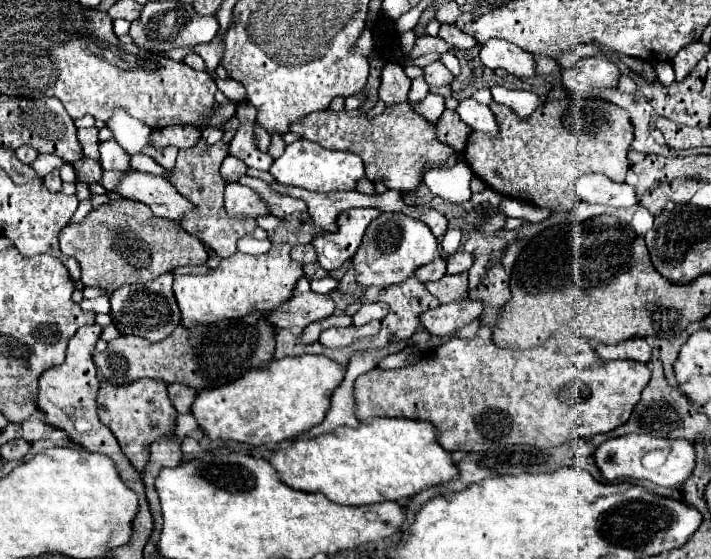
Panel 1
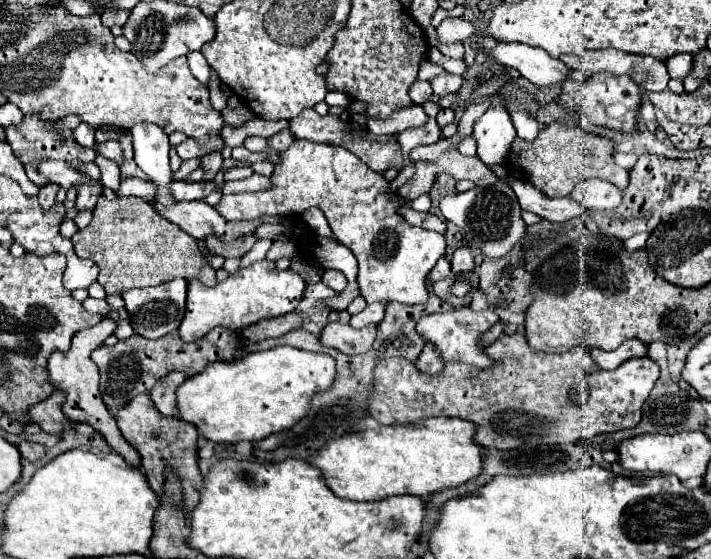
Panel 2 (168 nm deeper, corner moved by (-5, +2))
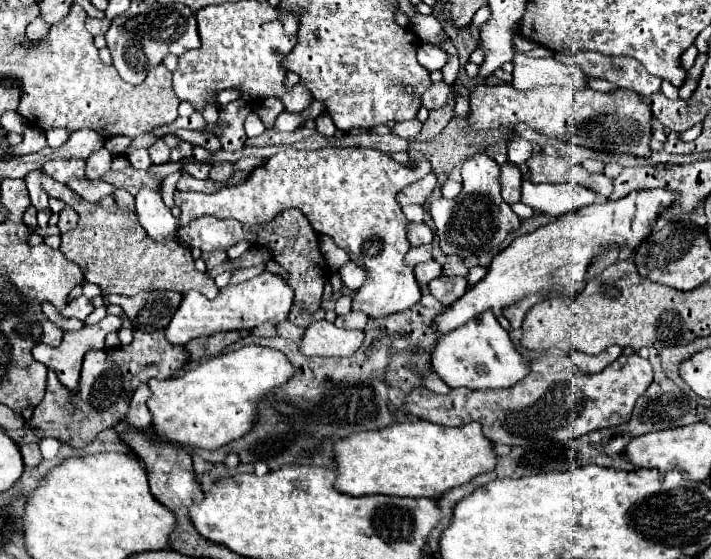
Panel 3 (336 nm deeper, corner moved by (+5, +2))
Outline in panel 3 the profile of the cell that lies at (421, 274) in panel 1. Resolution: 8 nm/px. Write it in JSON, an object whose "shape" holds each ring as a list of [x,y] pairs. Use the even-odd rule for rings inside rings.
{"shape":[[[429,260],[429,262],[423,262],[423,264],[417,264],[415,268],[413,268],[413,272],[415,272],[415,278],[417,278],[417,282],[421,284],[421,286],[425,286],[425,284],[429,284],[431,280],[435,280],[435,278],[439,278],[441,276],[441,264],[437,262],[437,260]]]}

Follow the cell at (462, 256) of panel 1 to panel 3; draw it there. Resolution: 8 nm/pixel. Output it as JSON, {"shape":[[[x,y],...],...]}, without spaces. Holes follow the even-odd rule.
{"shape":[[[447,256],[443,276],[467,276],[467,268],[459,256]]]}

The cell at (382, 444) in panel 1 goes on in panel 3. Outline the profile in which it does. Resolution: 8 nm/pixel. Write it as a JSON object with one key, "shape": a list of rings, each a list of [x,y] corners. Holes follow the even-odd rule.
{"shape":[[[415,420],[371,432],[357,432],[335,442],[335,462],[335,488],[339,492],[351,496],[429,496],[437,500],[447,490],[467,484],[473,476],[493,470],[497,466],[497,454],[479,422],[447,428],[427,420]]]}

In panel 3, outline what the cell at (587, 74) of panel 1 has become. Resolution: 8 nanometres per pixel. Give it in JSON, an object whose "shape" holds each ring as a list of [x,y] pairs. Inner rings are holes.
{"shape":[[[499,84],[499,86],[475,86],[469,94],[469,128],[471,130],[493,130],[501,126],[513,126],[519,122],[525,122],[529,128],[549,136],[549,138],[561,138],[569,144],[599,150],[605,154],[633,154],[641,158],[651,156],[649,140],[651,140],[651,110],[641,102],[639,94],[633,94],[631,90],[615,90],[615,92],[597,92],[597,90],[567,90],[561,86],[547,86],[537,88],[531,92],[519,92],[511,84]]]}

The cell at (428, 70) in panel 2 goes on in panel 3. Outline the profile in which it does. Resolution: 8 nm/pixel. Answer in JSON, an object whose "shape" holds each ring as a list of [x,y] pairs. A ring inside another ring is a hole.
{"shape":[[[421,44],[419,46],[419,52],[417,52],[417,58],[419,58],[419,62],[429,70],[429,72],[433,72],[433,70],[441,70],[445,64],[447,64],[447,54],[441,50],[441,48],[437,48],[437,46],[431,46],[431,44]]]}

